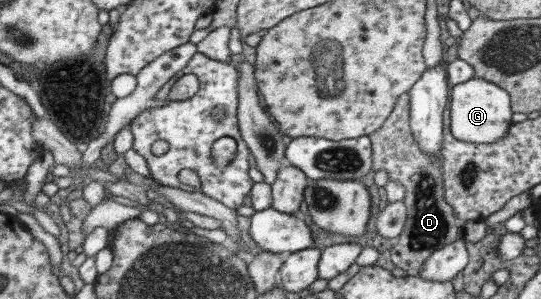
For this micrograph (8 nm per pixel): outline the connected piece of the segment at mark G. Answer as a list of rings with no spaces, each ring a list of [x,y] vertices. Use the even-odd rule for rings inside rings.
[[[472,77],[466,82],[452,85],[449,92],[448,121],[450,134],[455,140],[478,145],[490,145],[502,139],[508,133],[512,112],[509,105],[509,94],[491,82]]]

